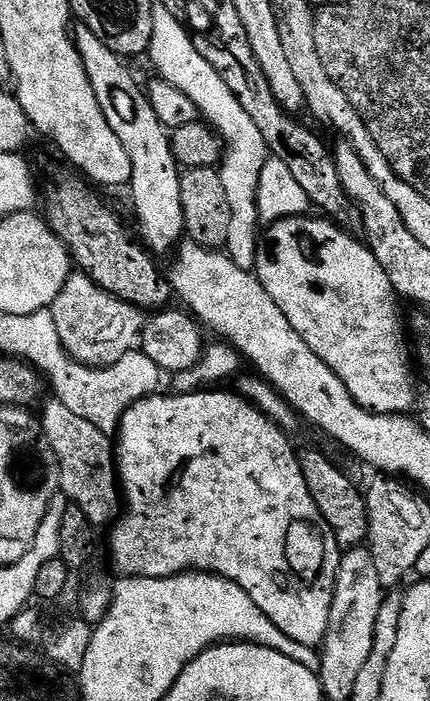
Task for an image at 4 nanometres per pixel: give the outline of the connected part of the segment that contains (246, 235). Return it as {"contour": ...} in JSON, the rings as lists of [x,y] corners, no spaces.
{"contour":[[[243,107],[240,112],[216,112],[206,122],[211,124],[225,142],[225,155],[220,166],[220,177],[230,199],[231,220],[226,250],[232,261],[248,271],[253,271],[260,249],[258,226],[261,219],[257,206],[262,170],[270,160],[270,149],[261,128]]]}

